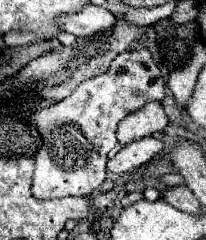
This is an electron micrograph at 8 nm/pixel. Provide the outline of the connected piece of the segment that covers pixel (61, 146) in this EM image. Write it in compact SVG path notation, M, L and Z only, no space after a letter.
M138 47L130 53L120 53L112 61L108 73L82 81L70 97L36 111L32 115L32 123L40 129L40 135L44 137L44 145L34 157L36 171L32 177L32 195L36 199L56 199L56 197L68 197L68 195L88 195L96 187L100 187L106 177L108 153L118 143L116 141L116 125L120 123L120 119L124 115L140 109L148 101L162 101L166 95L164 89L166 89L166 83L162 79L158 65L154 63L150 51L146 47Z

